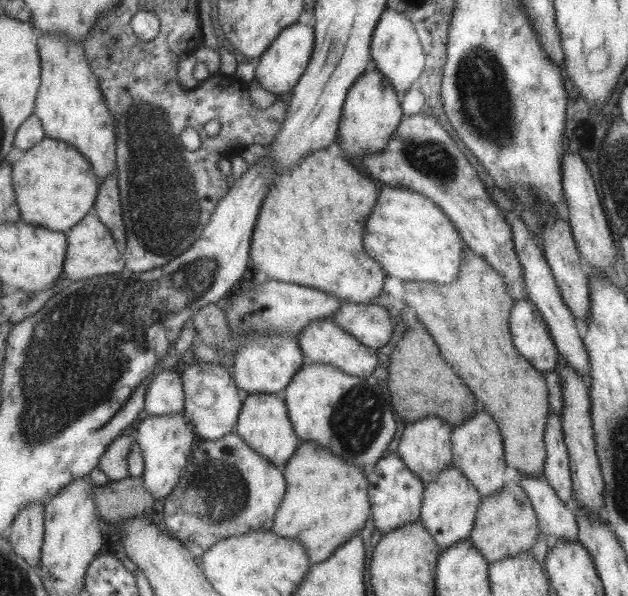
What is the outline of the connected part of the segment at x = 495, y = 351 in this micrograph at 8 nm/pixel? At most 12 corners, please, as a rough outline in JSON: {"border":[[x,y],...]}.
{"border":[[466,248],[452,284],[405,306],[498,425],[540,475],[546,383],[512,345],[514,301]]}

